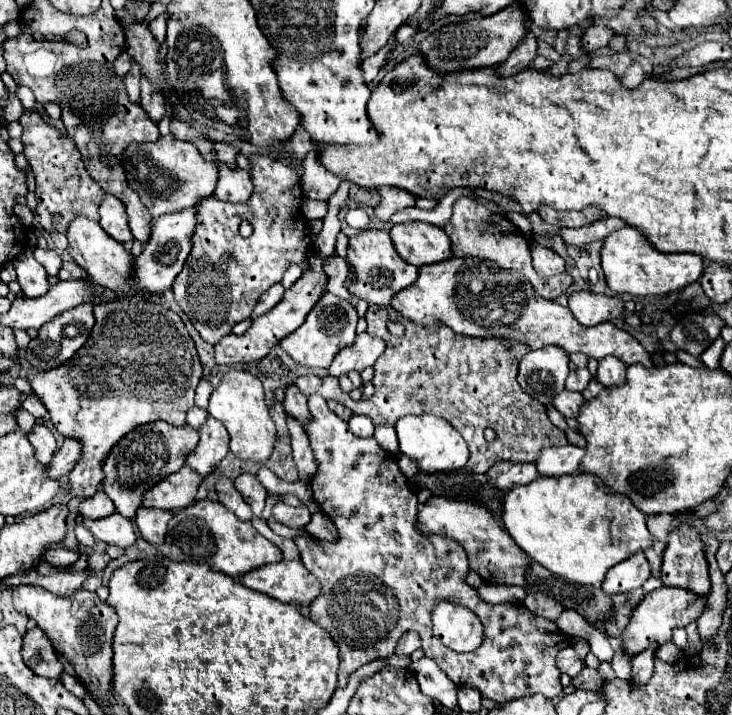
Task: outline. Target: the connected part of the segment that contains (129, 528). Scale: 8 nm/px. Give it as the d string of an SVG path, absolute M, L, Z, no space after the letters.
M117 512L111 514L111 516L99 518L99 520L83 520L83 526L89 528L89 532L97 540L101 540L105 544L115 544L115 546L121 546L121 548L131 546L137 538L133 524Z

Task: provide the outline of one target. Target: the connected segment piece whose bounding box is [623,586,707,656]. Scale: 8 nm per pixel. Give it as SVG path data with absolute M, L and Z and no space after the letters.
M661 586L649 594L645 594L641 604L633 610L629 626L623 630L625 652L635 656L649 646L659 646L659 644L671 640L671 630L679 628L679 626L687 626L689 622L695 622L705 612L705 606L707 606L707 596L697 596L685 588Z

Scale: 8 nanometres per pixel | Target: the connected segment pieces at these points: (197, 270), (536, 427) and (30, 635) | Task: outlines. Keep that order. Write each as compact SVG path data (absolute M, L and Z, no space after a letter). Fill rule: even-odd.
M253 154L249 158L253 194L245 204L231 204L215 196L201 198L197 204L197 226L191 238L191 252L181 274L173 282L175 300L189 316L203 340L217 344L231 328L251 318L259 296L281 282L289 264L309 270L307 260L315 254L313 242L307 242L307 222L301 218L303 192L299 176L269 156ZM247 220L253 226L249 238L241 238L239 224Z
M369 306L365 320L367 320L367 334L375 338L385 338L385 352L375 362L375 376L373 386L375 394L369 400L359 400L355 404L357 414L365 414L373 420L375 426L381 424L395 424L399 418L407 414L433 414L453 422L459 430L463 440L469 446L469 462L465 464L465 472L483 474L493 462L499 460L515 460L515 462L537 462L539 452L551 446L565 446L567 438L557 426L551 424L545 406L535 398L529 398L521 386L517 384L517 364L529 352L529 346L519 342L509 342L501 338L469 338L463 334L453 334L447 326L417 326L405 318L391 318L393 308L389 306ZM389 320L395 320L405 326L403 336L391 336L387 330ZM493 428L497 432L497 440L487 444L483 438L483 430Z
M35 626L25 632L21 654L23 654L23 662L37 676L61 678L63 664L59 662L53 644L49 642L49 638L45 638L45 632L41 628Z

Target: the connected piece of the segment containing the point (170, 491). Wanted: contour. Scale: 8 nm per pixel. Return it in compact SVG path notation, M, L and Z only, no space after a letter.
M183 466L179 472L169 474L163 482L157 482L153 488L149 488L143 494L141 506L175 512L175 510L195 502L199 484L201 484L201 478L197 478L197 474L193 474L193 470Z

